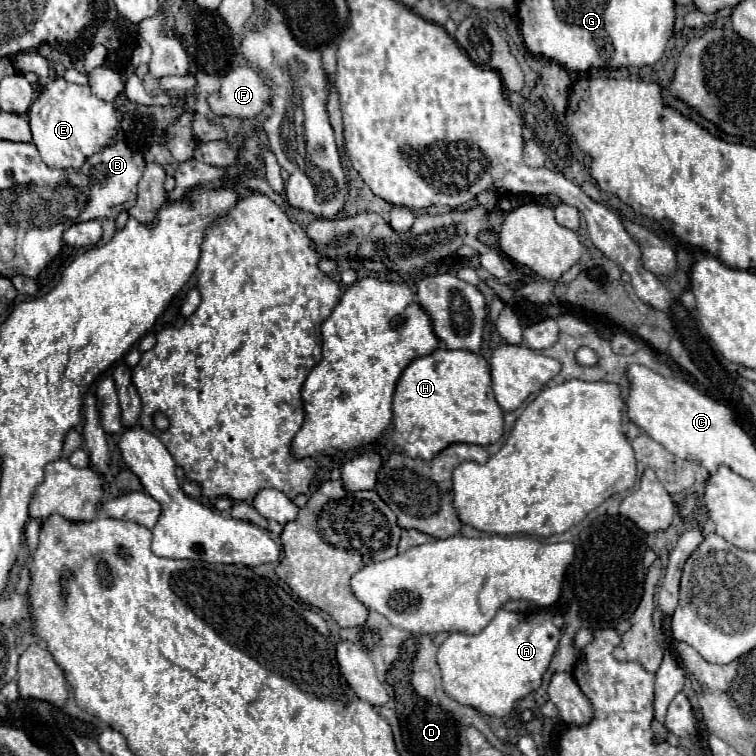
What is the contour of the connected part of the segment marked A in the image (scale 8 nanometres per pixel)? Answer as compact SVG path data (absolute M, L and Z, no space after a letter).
M499 609L495 619L479 635L451 633L439 647L437 663L447 695L471 705L485 715L505 717L517 699L539 689L557 647L561 631L553 625L551 613L515 613Z

